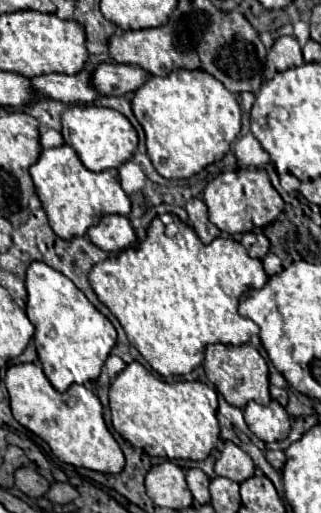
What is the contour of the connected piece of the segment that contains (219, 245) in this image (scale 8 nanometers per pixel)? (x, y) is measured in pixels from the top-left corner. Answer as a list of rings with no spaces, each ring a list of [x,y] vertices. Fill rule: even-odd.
[[[156,217],[148,229],[146,241],[96,263],[88,277],[96,297],[124,327],[130,345],[134,345],[150,363],[150,367],[162,377],[178,377],[194,371],[204,361],[204,349],[210,343],[248,343],[250,337],[258,333],[258,325],[238,313],[238,301],[242,293],[250,289],[262,289],[268,283],[262,261],[252,259],[238,241],[218,237],[210,245],[204,245],[192,227],[178,221],[178,217],[174,217],[174,223],[178,225],[178,233],[168,237],[164,231],[164,221]]]

